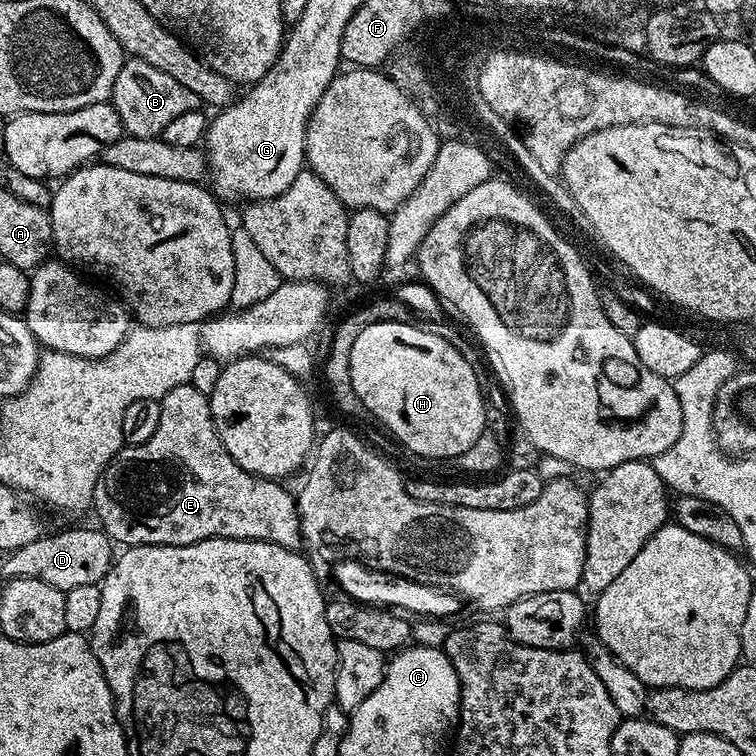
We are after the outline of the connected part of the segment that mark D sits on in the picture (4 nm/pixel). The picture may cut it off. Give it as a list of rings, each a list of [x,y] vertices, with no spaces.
[[[99,527],[68,528],[65,532],[45,534],[26,546],[14,548],[3,557],[5,577],[29,576],[38,578],[60,592],[74,590],[74,586],[99,584],[114,563],[113,541]]]

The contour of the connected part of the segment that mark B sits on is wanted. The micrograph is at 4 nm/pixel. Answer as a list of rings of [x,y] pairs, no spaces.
[[[135,58],[125,59],[124,65],[118,70],[110,103],[125,133],[138,138],[159,137],[173,118],[186,114],[186,110],[200,108],[202,104],[194,90],[186,90],[186,86],[182,86],[182,82],[174,82],[170,74],[162,74],[162,70],[154,70],[154,66]]]

